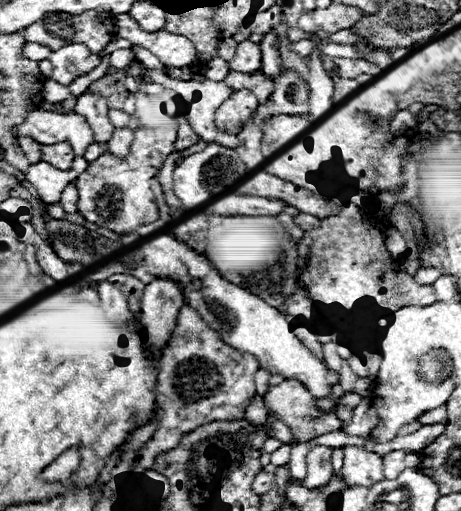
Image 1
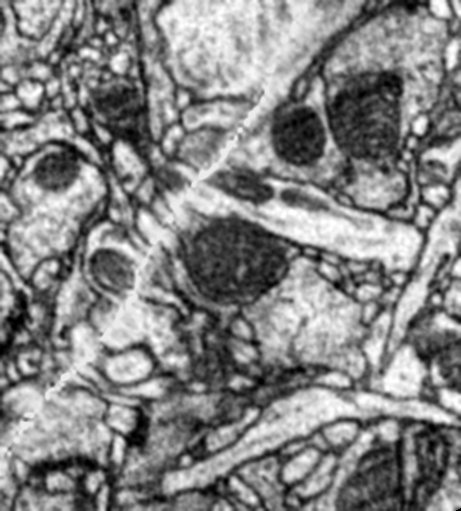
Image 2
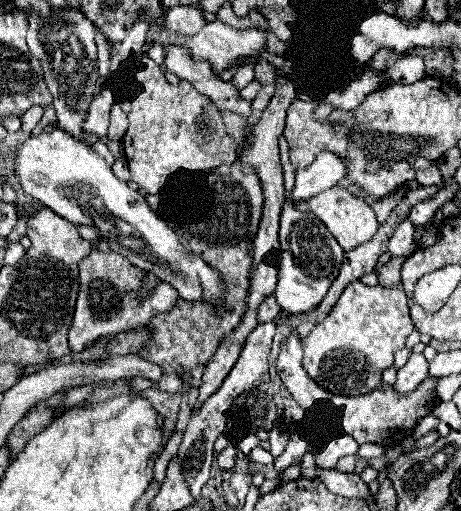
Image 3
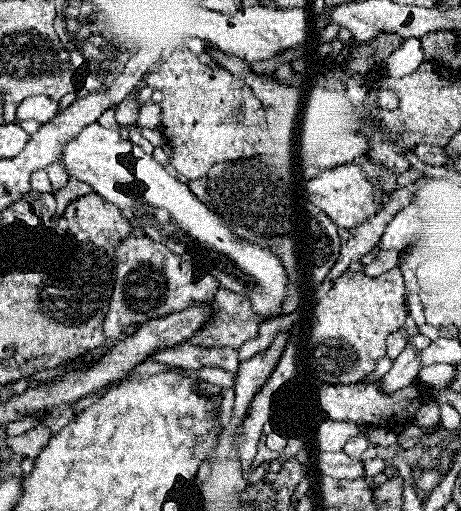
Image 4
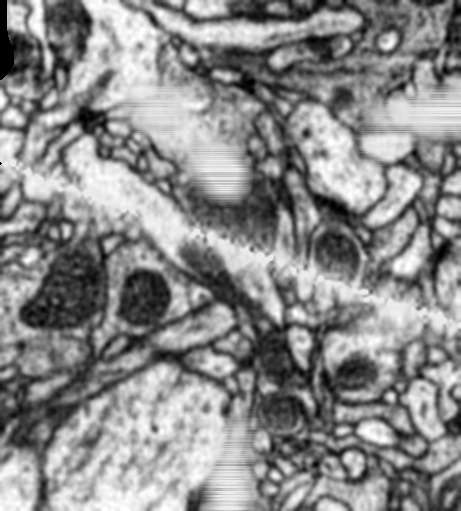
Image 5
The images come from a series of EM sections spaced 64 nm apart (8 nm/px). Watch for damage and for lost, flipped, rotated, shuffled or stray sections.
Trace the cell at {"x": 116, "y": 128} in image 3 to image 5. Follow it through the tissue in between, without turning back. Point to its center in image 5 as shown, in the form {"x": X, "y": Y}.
{"x": 117, "y": 128}

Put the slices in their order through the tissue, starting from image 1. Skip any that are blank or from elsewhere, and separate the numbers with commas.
1, 5, 2, 4, 3

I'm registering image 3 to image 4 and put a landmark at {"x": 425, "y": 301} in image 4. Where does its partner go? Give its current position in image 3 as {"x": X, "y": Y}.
{"x": 429, "y": 315}

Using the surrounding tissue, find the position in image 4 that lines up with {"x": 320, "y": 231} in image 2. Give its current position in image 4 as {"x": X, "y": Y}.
{"x": 165, "y": 193}

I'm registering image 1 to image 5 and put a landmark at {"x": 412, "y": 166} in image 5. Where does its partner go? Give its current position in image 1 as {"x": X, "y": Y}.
{"x": 298, "y": 88}

